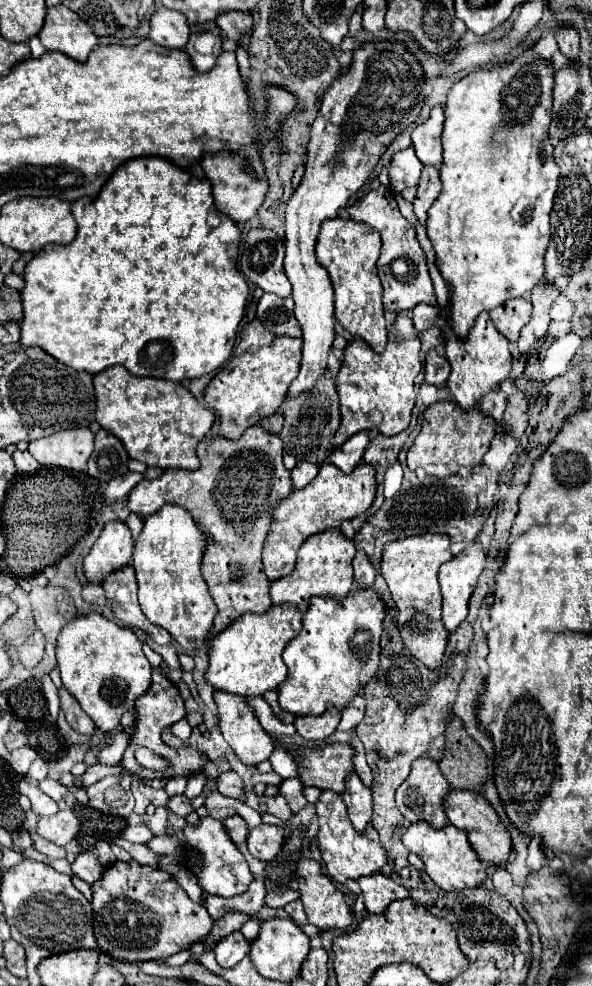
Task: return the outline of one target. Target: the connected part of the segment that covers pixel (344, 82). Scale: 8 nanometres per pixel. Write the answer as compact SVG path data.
M400 33L390 43L378 43L378 45L368 43L356 49L350 71L346 75L340 75L336 83L332 83L332 87L324 93L318 117L312 123L306 173L298 189L292 193L288 201L286 221L284 221L286 225L284 271L292 283L292 299L296 305L294 315L302 327L302 365L298 377L292 381L286 393L286 399L294 399L296 395L310 391L316 385L316 381L326 373L326 359L334 341L334 291L328 273L318 265L314 255L320 225L326 219L334 219L340 207L346 207L348 199L366 183L366 179L374 171L388 143L392 143L400 131L404 131L408 125L412 125L418 119L420 109L424 105L424 91L438 91L438 93L448 91L452 81L450 77L442 75L442 71L444 71L442 63L434 63L432 59L424 57L420 47L414 45L412 37Z

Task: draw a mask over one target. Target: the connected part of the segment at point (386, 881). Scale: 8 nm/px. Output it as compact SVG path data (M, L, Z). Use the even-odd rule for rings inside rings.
M374 873L368 875L366 879L358 879L358 885L364 893L364 905L368 913L382 913L388 907L388 903L410 897L406 887L402 887L390 877L382 877L382 873Z

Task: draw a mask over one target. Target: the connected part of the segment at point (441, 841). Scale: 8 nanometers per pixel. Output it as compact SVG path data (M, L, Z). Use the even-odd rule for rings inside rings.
M420 821L408 827L408 831L402 837L402 843L424 861L424 871L438 887L442 887L448 893L464 891L468 887L478 887L486 879L486 865L478 859L476 851L468 843L466 831L462 829L456 829L452 825L446 825L442 829L432 829L430 823Z

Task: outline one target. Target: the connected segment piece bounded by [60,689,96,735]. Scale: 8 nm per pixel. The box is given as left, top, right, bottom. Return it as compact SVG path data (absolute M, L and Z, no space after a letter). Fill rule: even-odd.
M60 689L60 707L66 715L68 725L74 731L78 731L82 735L94 735L96 733L96 725L92 723L92 719L88 719L88 715L82 711L82 707L76 703L76 699L66 689Z

